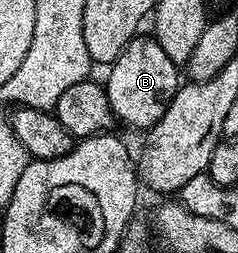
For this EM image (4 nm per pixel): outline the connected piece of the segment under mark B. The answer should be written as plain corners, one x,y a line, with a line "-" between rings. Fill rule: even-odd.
137,36
131,38
126,48
115,55
112,71
108,74
106,89
108,99
112,105
112,113
128,126
137,126
140,132
147,131
166,112
170,100
182,85
177,63
162,52
162,44
156,42
155,37

